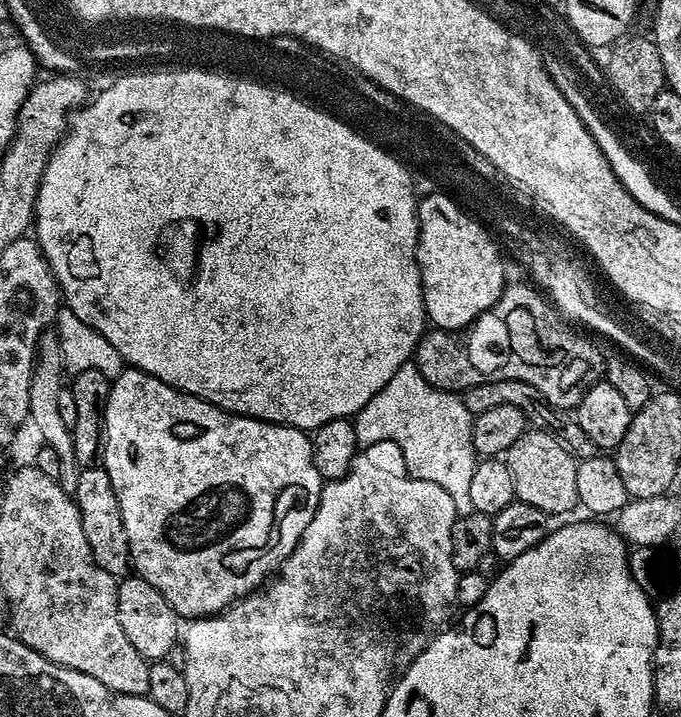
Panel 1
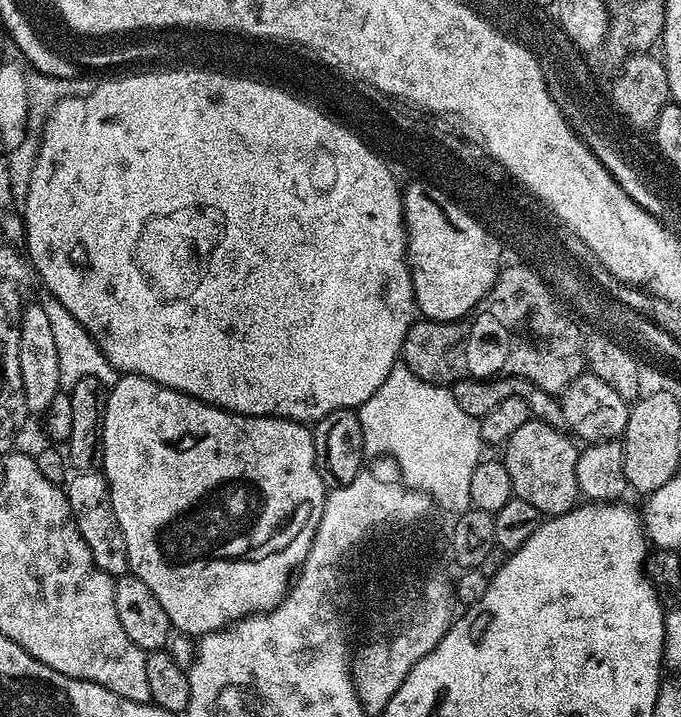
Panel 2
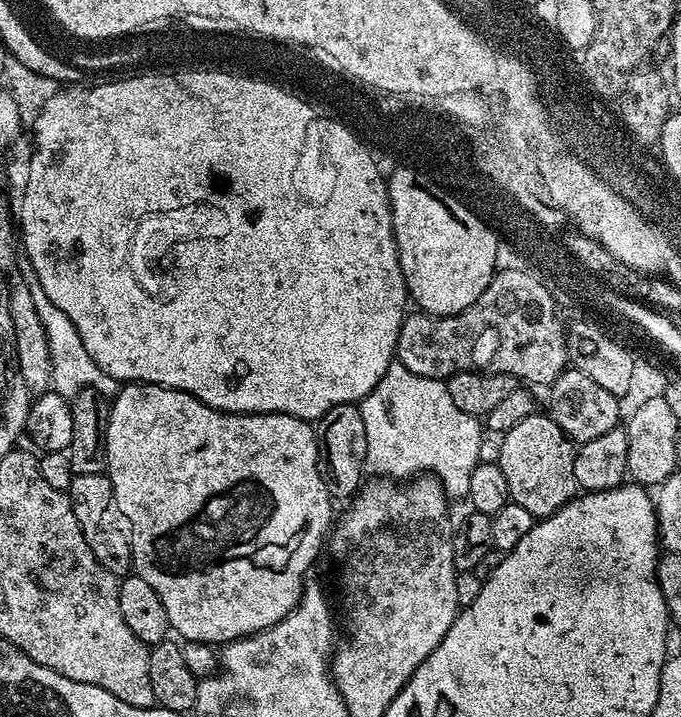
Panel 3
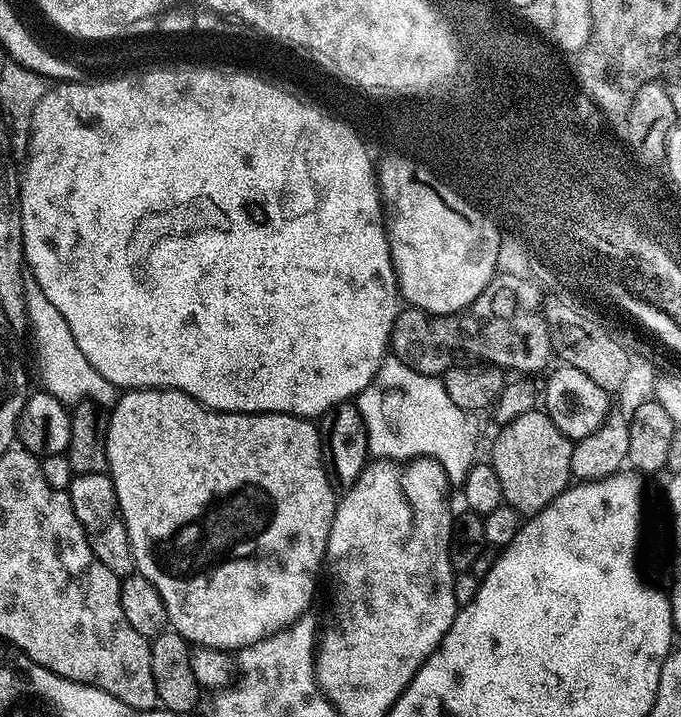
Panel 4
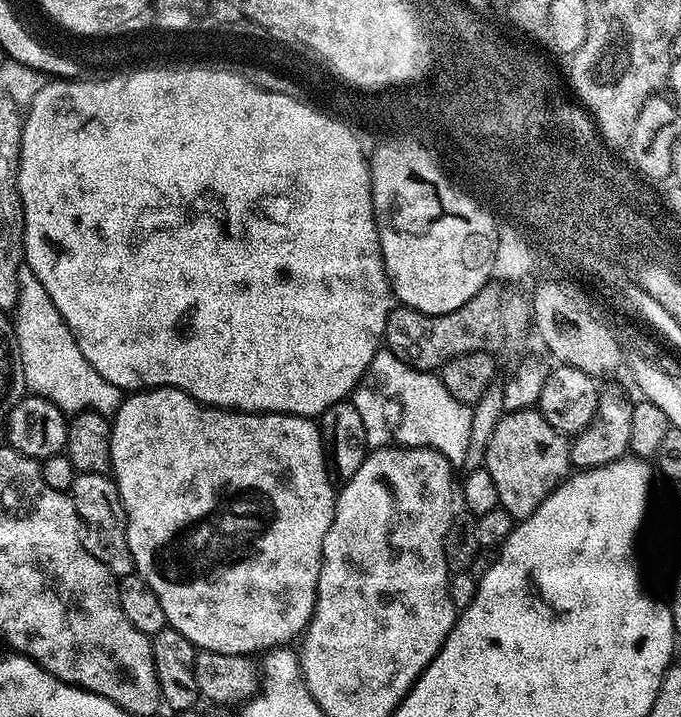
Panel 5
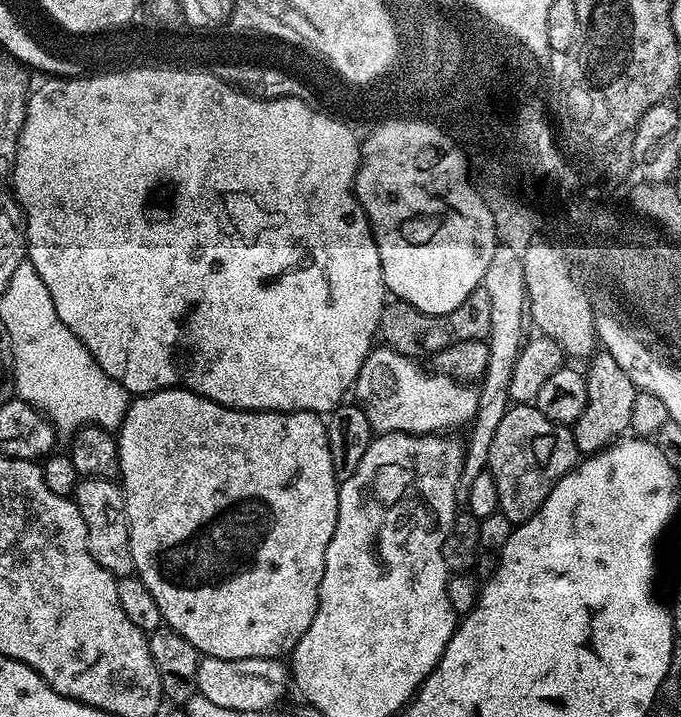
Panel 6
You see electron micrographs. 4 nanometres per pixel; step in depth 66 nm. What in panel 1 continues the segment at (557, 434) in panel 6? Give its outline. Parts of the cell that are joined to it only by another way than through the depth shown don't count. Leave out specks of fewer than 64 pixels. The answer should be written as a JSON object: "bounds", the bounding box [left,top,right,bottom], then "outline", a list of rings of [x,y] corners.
{"bounds":[506,430,579,518],"outline":[[[529,430],[510,446],[506,453],[506,463],[510,478],[514,478],[516,500],[529,504],[538,510],[547,512],[549,517],[556,518],[579,505],[578,474],[576,473],[577,457],[573,456],[555,436],[546,430]]]}

